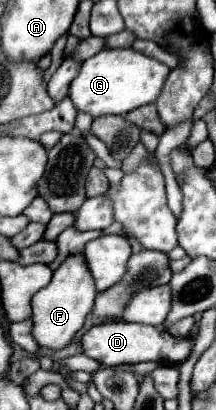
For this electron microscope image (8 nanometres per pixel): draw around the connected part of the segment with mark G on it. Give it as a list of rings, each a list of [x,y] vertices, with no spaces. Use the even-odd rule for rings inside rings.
[[[104,48],[96,56],[82,62],[80,74],[72,80],[68,96],[72,98],[76,110],[90,112],[94,118],[102,114],[128,114],[134,108],[152,104],[170,74],[170,68],[156,58],[144,56],[134,48]]]

